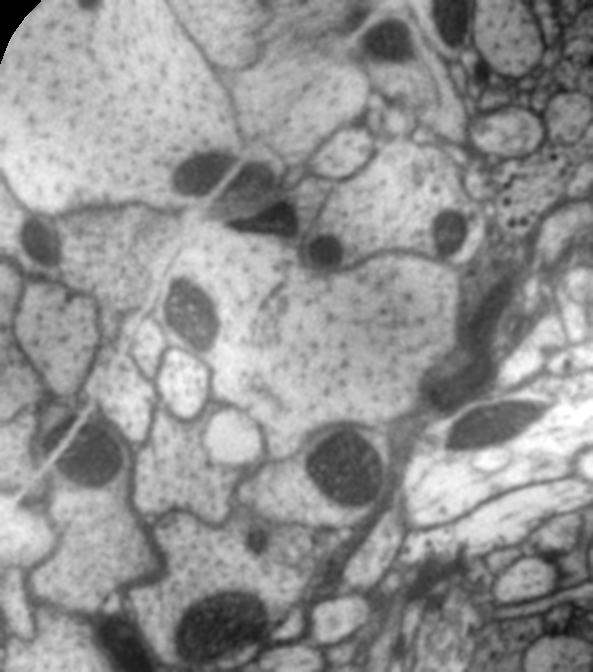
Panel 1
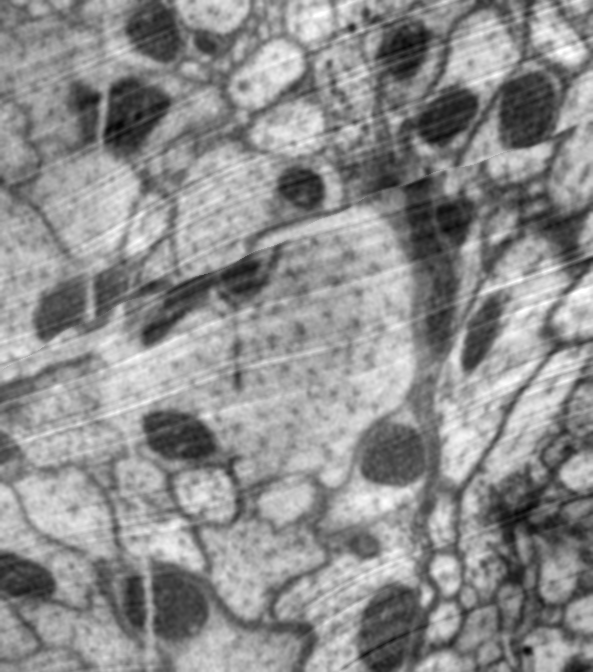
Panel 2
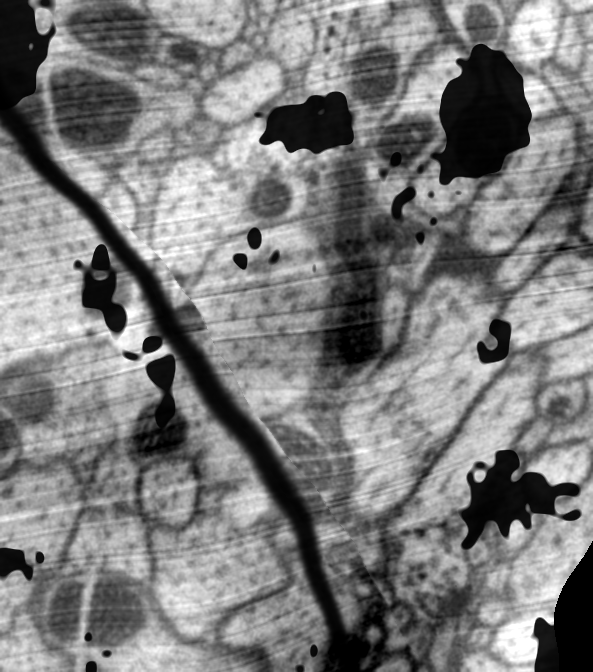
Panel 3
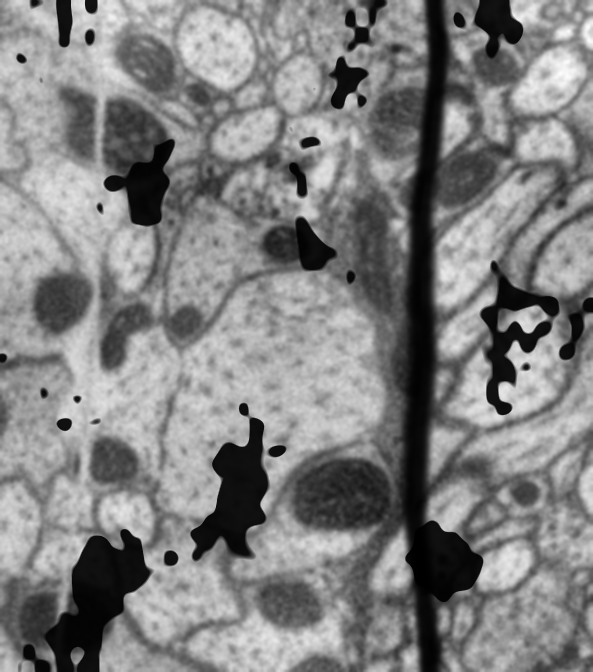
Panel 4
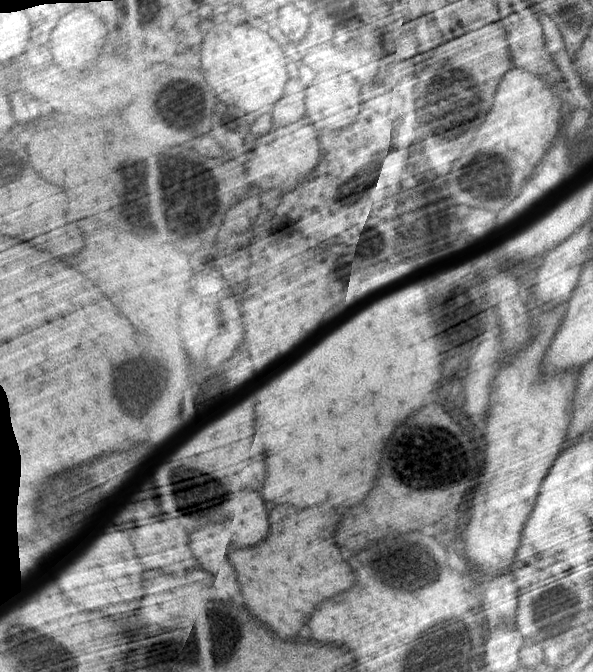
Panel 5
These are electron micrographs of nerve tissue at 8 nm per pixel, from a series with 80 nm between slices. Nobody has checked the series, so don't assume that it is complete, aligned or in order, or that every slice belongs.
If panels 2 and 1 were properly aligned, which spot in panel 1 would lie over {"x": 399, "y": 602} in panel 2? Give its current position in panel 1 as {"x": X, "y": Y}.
{"x": 242, "y": 616}

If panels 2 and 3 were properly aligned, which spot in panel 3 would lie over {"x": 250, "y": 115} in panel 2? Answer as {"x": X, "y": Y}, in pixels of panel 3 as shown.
{"x": 235, "y": 129}

